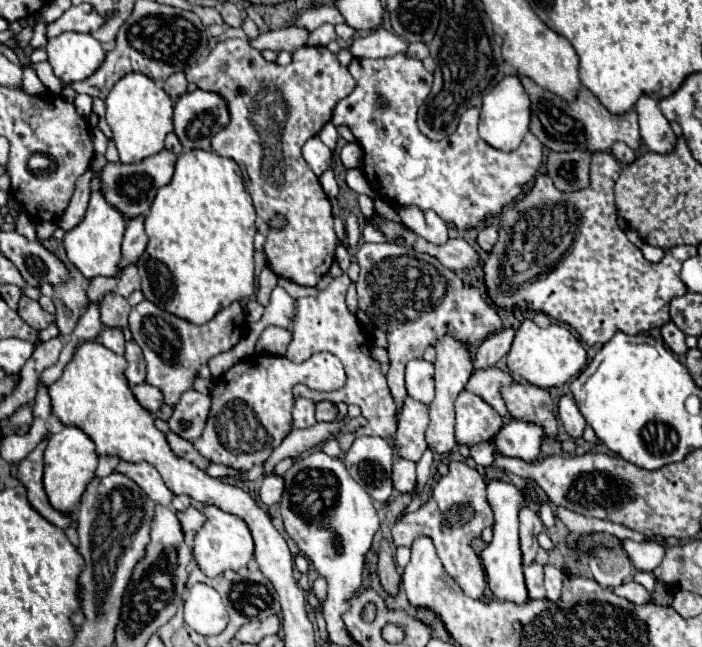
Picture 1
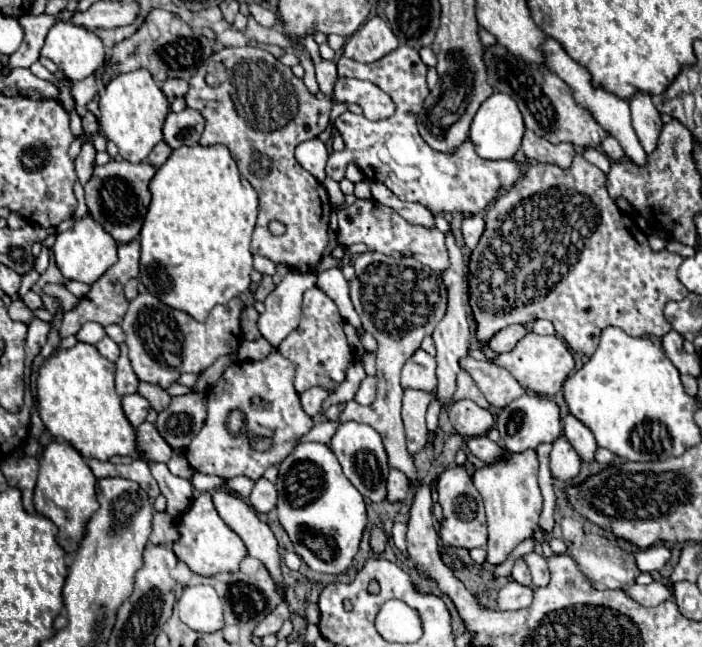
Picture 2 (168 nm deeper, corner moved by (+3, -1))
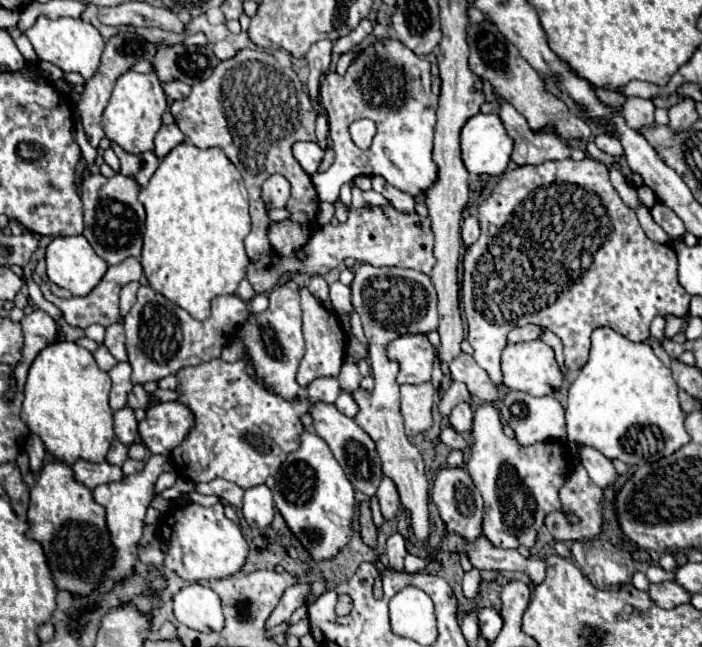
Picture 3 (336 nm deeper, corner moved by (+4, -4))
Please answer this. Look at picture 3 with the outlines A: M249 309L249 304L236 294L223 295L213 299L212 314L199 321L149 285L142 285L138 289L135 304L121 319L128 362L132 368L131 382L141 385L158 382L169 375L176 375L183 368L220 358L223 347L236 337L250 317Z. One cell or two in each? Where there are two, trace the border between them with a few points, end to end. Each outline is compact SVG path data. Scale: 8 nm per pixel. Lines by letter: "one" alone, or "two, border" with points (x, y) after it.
A: one

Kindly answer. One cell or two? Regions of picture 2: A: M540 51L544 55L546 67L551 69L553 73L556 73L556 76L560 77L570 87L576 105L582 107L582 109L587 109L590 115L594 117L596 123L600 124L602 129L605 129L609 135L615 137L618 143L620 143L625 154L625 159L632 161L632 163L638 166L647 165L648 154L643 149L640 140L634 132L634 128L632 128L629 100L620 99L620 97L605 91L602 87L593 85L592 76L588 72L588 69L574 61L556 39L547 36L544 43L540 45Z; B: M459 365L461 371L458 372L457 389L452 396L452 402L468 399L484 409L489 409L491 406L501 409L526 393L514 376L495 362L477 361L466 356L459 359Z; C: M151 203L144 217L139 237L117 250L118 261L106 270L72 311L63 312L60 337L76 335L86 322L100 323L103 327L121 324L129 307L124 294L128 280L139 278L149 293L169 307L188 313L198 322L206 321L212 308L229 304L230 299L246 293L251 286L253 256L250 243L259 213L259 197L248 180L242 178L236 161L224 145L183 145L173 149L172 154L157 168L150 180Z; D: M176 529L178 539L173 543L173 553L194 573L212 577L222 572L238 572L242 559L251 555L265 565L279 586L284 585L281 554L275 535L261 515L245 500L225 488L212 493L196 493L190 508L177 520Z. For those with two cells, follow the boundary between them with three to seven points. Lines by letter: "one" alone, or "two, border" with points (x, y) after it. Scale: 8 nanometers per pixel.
A: one
B: two, border (461, 370), (464, 369), (466, 371), (490, 406)
C: two, border (139, 237), (140, 257), (139, 277)
D: two, border (212, 493), (213, 505), (219, 517), (243, 542), (248, 554)

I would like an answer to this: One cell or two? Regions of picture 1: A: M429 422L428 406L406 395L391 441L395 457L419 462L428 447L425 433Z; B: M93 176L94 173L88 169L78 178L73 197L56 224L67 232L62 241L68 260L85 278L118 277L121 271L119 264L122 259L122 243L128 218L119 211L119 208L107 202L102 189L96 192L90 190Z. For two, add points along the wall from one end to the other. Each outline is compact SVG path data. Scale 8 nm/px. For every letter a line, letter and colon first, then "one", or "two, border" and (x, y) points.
A: one
B: two, border (92, 192), (89, 195), (84, 216), (67, 232)

